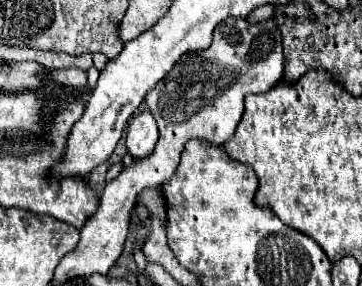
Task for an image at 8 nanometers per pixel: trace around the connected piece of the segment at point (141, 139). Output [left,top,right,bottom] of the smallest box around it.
[127,110,157,158]

